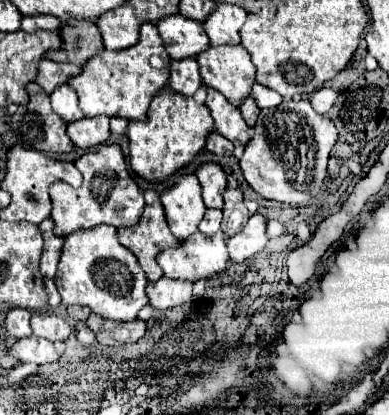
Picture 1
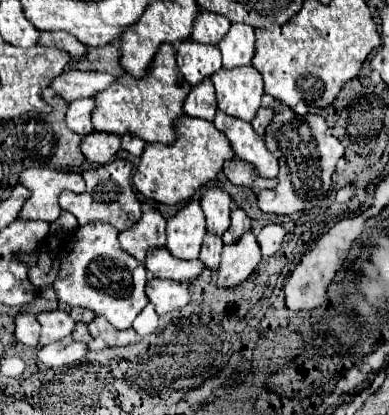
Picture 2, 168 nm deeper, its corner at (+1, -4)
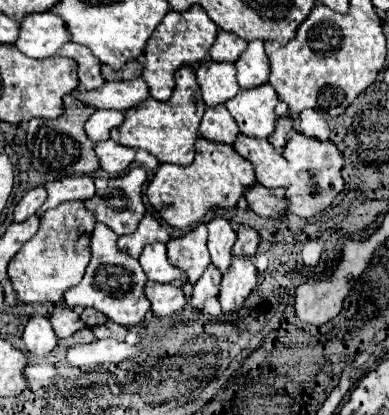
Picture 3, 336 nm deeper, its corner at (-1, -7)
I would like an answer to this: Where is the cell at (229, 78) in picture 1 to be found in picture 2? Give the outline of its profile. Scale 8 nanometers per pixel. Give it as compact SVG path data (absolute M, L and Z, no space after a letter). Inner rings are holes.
M239 67L239 69L221 69L211 77L219 109L227 115L233 115L243 121L253 121L257 109L261 107L263 77L255 67Z

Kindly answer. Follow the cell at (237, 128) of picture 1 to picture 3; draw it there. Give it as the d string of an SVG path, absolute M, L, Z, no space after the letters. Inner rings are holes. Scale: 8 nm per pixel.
M237 134L233 148L253 164L255 178L259 184L267 188L283 186L287 188L293 182L293 172L283 160L283 156L263 138L251 138L245 134Z

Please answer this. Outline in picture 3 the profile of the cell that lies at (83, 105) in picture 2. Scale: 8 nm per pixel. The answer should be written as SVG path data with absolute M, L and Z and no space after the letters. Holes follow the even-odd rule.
M95 110L85 122L85 134L93 142L107 140L109 130L119 126L121 122L123 122L123 112L119 112L119 110Z

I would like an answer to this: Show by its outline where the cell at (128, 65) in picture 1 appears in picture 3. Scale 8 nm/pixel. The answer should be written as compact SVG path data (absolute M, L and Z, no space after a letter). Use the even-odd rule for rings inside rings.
M181 66L175 72L175 88L167 102L159 102L153 98L143 100L141 104L127 108L125 120L121 126L111 130L111 140L129 148L143 148L151 152L159 162L171 164L189 164L195 148L193 142L199 136L199 116L203 116L203 98L199 96L199 86L195 80L195 72L191 66Z

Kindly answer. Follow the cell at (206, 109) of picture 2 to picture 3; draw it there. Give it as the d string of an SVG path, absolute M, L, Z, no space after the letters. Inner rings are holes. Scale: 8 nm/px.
M217 104L205 108L199 132L203 138L223 142L223 144L233 144L235 132L239 132L239 128L231 118L231 114L227 112L227 108L223 104Z

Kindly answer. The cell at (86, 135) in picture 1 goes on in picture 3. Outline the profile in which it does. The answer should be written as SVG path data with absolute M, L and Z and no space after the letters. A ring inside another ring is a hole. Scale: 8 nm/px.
M103 140L95 144L95 154L101 162L101 170L109 176L121 176L135 160L135 150L127 146L119 146L113 140Z

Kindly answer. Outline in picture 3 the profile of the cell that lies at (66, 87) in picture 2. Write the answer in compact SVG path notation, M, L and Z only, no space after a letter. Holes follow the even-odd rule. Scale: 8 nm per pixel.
M141 78L129 80L129 82L105 82L97 90L77 88L71 92L71 96L93 108L113 108L113 110L125 110L125 108L131 108L131 104L137 104L149 98L147 86L143 84Z

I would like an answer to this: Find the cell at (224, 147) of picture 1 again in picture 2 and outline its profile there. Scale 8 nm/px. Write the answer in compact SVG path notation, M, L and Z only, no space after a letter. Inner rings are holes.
M233 159L225 165L223 169L225 177L233 183L233 185L239 185L239 187L249 187L249 189L275 189L277 185L277 179L263 179L263 177L257 177L257 171L253 169L253 165L241 161L241 159Z

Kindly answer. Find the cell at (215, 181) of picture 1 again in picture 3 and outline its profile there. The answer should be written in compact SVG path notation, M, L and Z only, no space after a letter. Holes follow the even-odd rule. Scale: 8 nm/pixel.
M215 216L207 222L209 230L209 252L211 252L211 262L225 272L231 264L231 246L235 244L235 230L231 228L229 218L225 216Z

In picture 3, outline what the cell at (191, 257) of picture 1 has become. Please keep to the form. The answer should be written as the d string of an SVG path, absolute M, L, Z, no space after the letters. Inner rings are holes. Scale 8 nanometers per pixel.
M161 242L147 244L139 256L139 262L141 262L147 278L153 282L175 282L175 280L185 278L185 274L179 268L169 264L165 246Z

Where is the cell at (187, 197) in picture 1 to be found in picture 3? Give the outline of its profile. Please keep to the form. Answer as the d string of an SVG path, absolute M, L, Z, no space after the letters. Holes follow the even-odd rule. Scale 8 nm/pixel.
M197 224L191 232L179 238L171 238L167 242L167 256L169 262L181 268L189 282L193 284L205 272L207 264L211 262L207 252L207 228L205 224Z

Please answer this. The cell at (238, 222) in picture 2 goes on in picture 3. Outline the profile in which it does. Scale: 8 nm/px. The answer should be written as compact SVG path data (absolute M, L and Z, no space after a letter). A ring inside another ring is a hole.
M239 226L233 254L235 256L255 256L257 244L259 244L259 234L251 226Z

